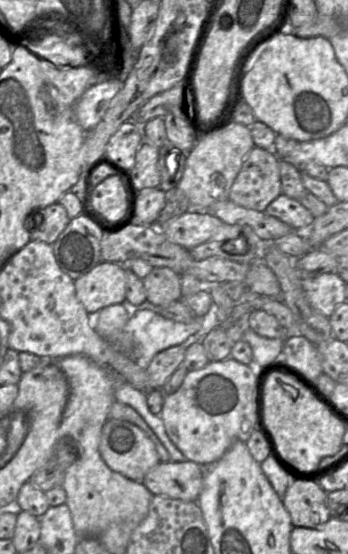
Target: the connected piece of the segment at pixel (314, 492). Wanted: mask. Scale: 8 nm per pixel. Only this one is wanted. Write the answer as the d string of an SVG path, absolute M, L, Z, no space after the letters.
M292 481L283 499L293 526L314 528L330 519L328 492L320 484Z

